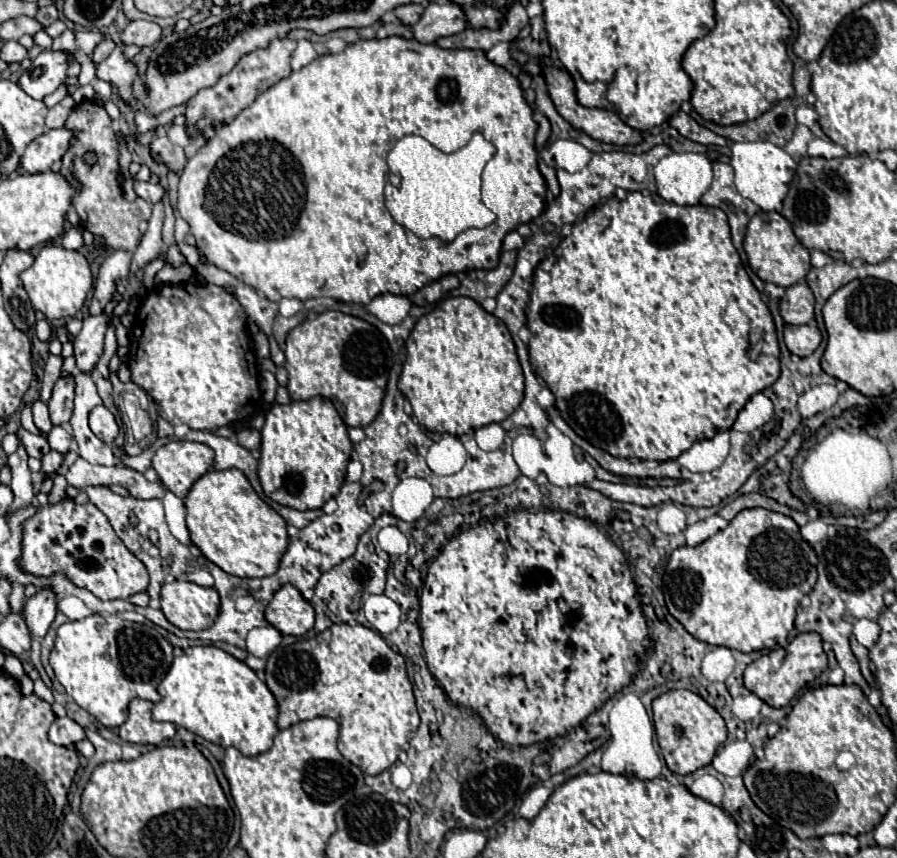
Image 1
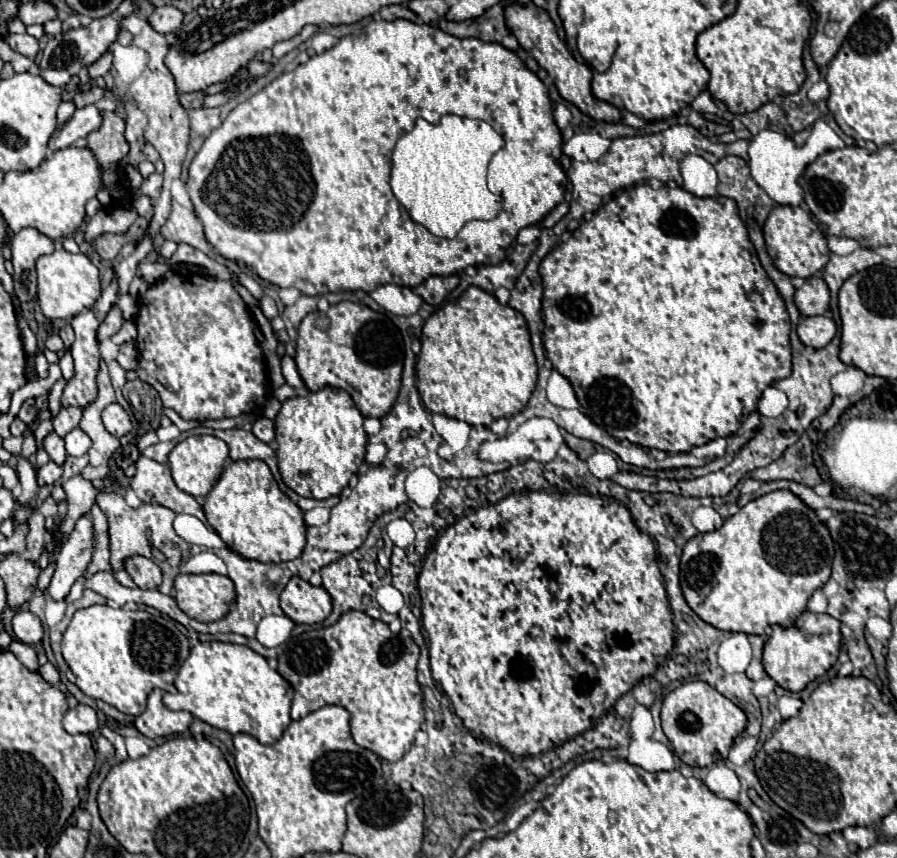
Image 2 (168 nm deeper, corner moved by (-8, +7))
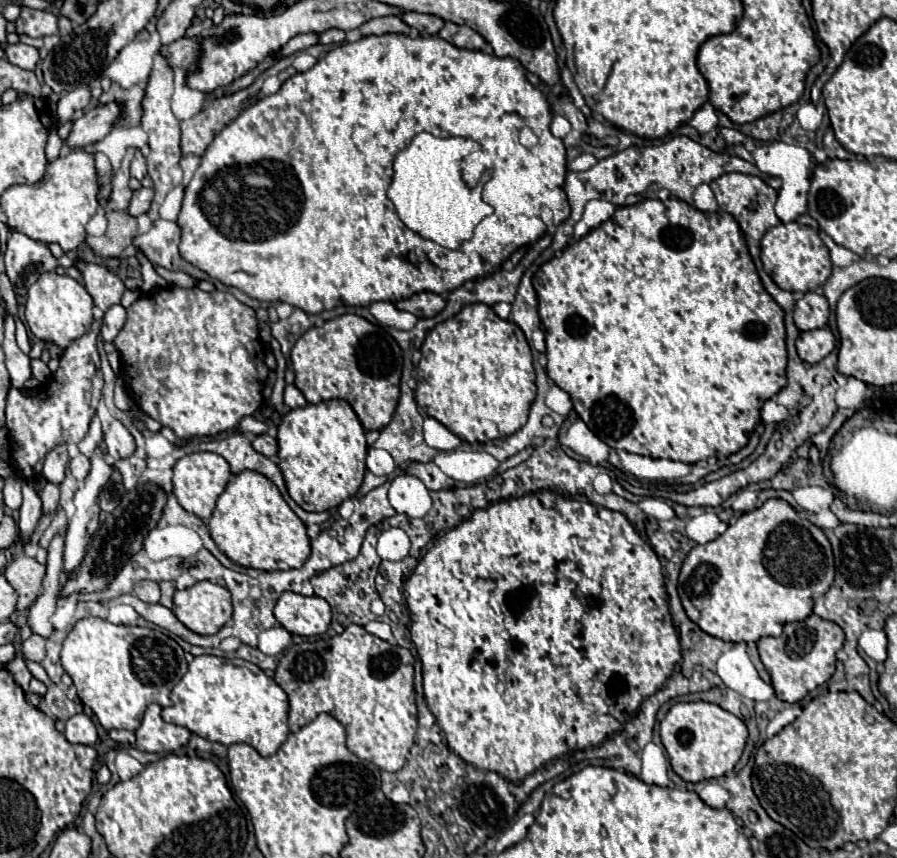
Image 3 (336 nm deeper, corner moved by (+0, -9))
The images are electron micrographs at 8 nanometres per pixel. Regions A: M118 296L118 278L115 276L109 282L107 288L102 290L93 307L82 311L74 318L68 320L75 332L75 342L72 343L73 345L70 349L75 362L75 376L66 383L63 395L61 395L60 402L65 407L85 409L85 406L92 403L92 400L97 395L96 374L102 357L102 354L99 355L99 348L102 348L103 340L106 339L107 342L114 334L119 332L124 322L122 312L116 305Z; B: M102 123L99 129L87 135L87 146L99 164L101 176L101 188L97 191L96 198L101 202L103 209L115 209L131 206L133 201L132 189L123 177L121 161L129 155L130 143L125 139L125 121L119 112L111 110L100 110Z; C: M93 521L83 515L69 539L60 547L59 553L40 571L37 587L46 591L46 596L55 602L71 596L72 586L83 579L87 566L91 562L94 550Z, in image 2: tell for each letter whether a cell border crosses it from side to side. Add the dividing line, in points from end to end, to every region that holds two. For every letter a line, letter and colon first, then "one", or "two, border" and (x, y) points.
A: two, border (115, 305), (106, 313), (96, 327), (95, 338), (102, 344)
B: one
C: two, border (54, 560), (53, 573), (45, 588), (46, 590)

